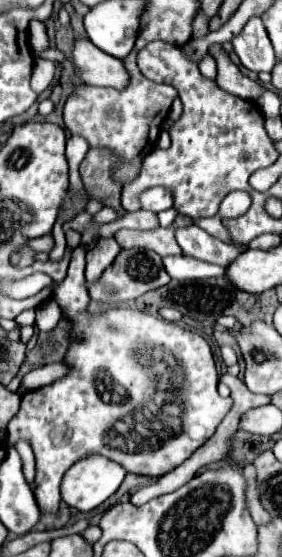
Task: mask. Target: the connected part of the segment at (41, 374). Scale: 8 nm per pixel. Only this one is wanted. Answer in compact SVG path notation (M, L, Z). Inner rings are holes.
M61 362L57 364L47 364L47 366L41 366L41 368L35 368L31 372L27 372L23 378L21 378L21 388L25 390L33 390L33 388L41 388L45 384L51 384L53 380L65 376L65 366Z

